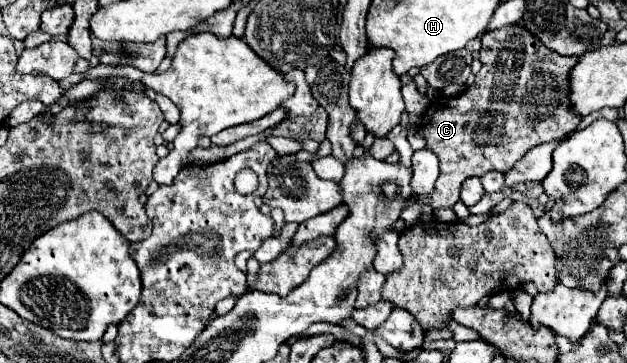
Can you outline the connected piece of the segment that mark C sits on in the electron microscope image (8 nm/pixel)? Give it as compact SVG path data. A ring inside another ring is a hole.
M502 27L482 33L480 39L482 69L476 73L474 83L454 99L434 99L422 113L420 131L426 137L426 147L438 155L440 175L432 193L414 193L406 207L412 203L430 205L432 209L452 207L460 199L460 185L464 179L482 177L488 171L506 173L534 145L564 139L580 123L580 117L568 109L568 69L572 69L576 57L552 53L524 27ZM496 99L508 99L510 111L492 111Z

